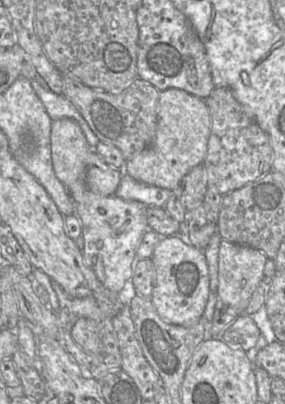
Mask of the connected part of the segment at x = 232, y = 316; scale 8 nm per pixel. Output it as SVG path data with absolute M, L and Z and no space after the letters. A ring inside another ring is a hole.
M222 239L218 258L218 288L214 316L208 324L208 336L220 337L238 316L245 312L249 300L263 278L267 256L248 245L239 245Z

